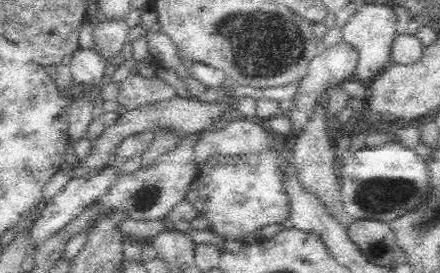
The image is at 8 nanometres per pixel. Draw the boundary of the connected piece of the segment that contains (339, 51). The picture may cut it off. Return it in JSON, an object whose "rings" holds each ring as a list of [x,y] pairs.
{"rings":[[[343,40],[340,44],[321,50],[318,55],[315,55],[310,62],[309,68],[305,73],[305,76],[301,78],[297,90],[295,90],[295,96],[291,99],[293,102],[293,108],[289,108],[284,112],[284,116],[289,118],[291,122],[291,128],[299,130],[303,128],[309,118],[313,116],[313,110],[317,106],[319,100],[324,100],[327,96],[327,90],[329,88],[337,87],[337,84],[341,84],[343,81],[347,81],[353,78],[354,70],[357,64],[356,52]]]}

